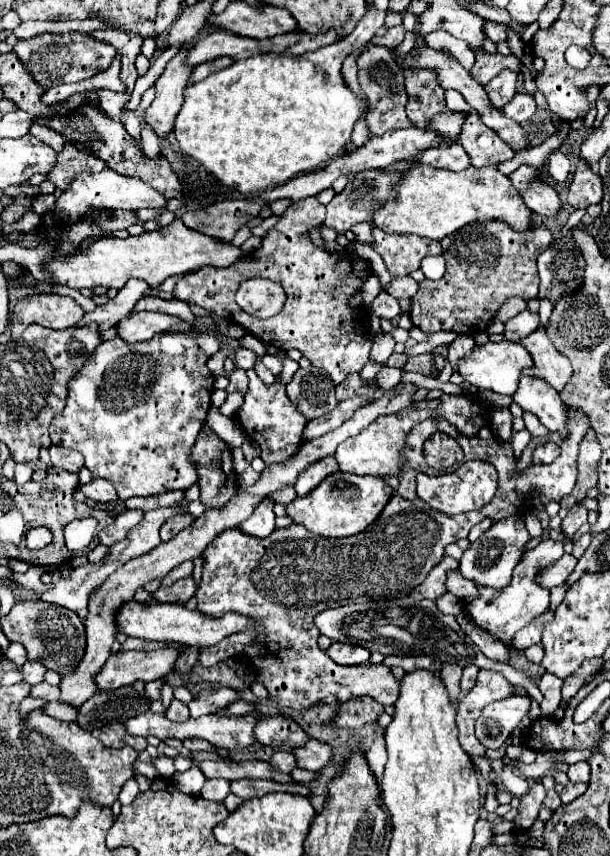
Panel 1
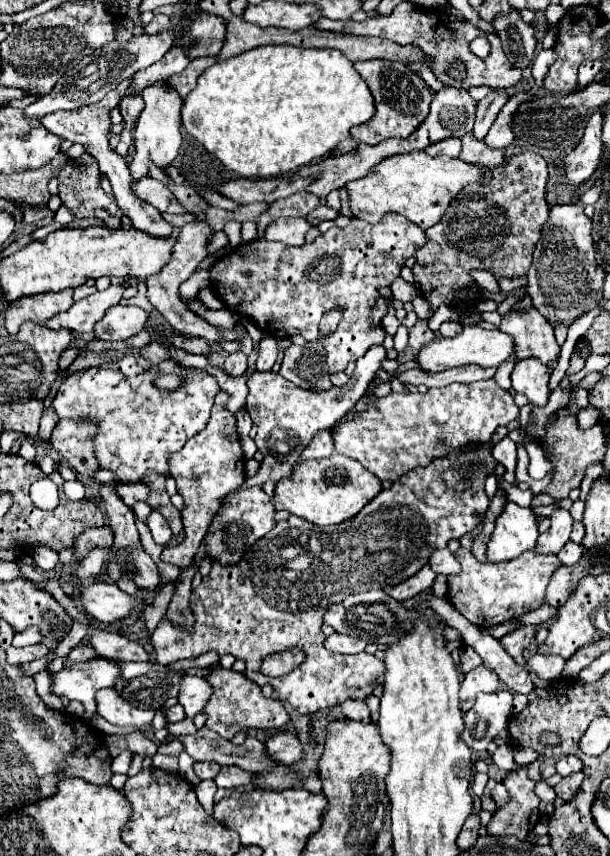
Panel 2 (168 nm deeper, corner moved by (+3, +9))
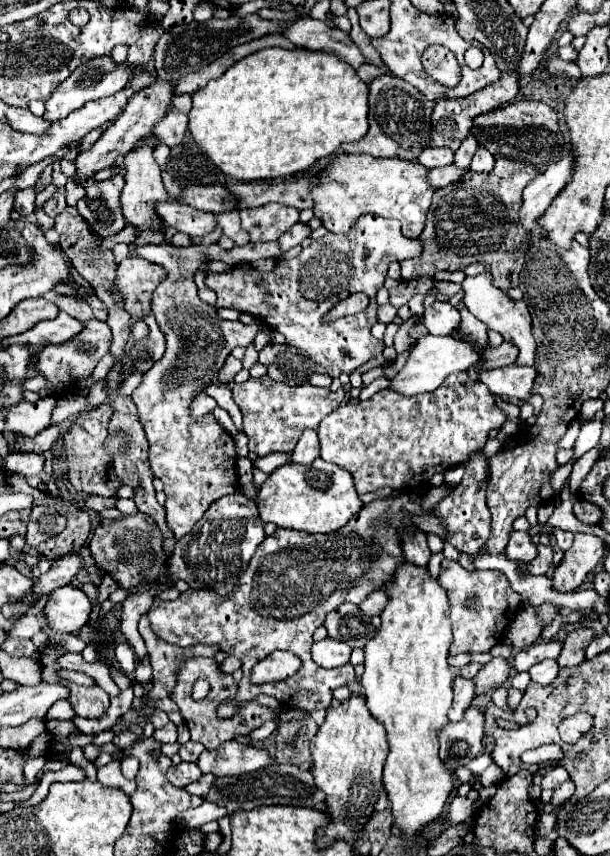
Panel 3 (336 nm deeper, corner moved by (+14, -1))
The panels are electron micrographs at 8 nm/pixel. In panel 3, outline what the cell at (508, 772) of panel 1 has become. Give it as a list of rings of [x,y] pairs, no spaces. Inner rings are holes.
[[[455,796],[451,800],[451,806],[449,806],[449,814],[447,814],[447,820],[451,824],[463,824],[467,822],[469,818],[473,816],[473,802],[465,796]]]

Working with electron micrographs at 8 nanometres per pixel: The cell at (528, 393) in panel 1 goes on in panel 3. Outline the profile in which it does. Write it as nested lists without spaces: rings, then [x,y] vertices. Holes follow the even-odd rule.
[[[503,366],[495,370],[487,370],[479,374],[479,380],[495,394],[495,396],[509,396],[515,400],[529,400],[531,388],[535,382],[535,368],[527,366]]]

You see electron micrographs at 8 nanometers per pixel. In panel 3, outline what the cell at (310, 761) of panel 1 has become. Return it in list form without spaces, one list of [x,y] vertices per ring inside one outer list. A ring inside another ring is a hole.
[[[235,740],[221,744],[217,750],[203,750],[197,764],[201,768],[203,774],[211,772],[213,776],[237,776],[237,774],[245,774],[245,772],[253,772],[253,770],[261,770],[265,766],[269,766],[273,762],[271,754],[265,748],[257,748],[257,746],[247,746],[247,744],[239,744]]]

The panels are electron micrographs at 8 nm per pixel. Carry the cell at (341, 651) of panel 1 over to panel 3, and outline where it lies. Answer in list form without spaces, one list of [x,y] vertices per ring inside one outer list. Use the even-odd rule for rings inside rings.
[[[325,638],[313,644],[313,662],[321,668],[337,668],[349,662],[351,648],[345,642],[337,642],[333,638]]]

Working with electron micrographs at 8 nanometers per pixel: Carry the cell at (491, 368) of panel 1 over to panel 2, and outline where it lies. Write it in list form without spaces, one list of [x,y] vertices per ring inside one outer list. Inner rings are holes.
[[[464,326],[464,330],[454,336],[454,338],[444,338],[438,336],[430,344],[426,344],[420,352],[416,362],[424,372],[444,372],[448,368],[458,368],[458,366],[468,366],[468,364],[478,364],[484,368],[498,368],[508,356],[514,354],[514,340],[500,332],[500,330],[486,330],[478,326]]]

